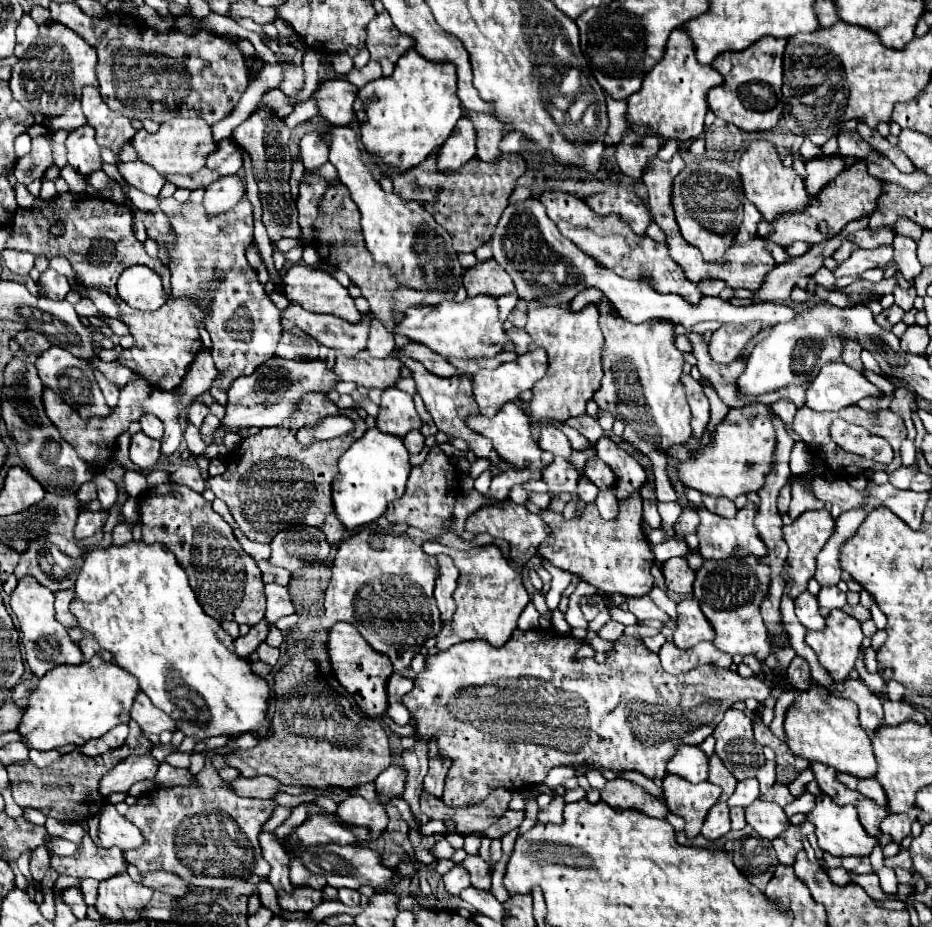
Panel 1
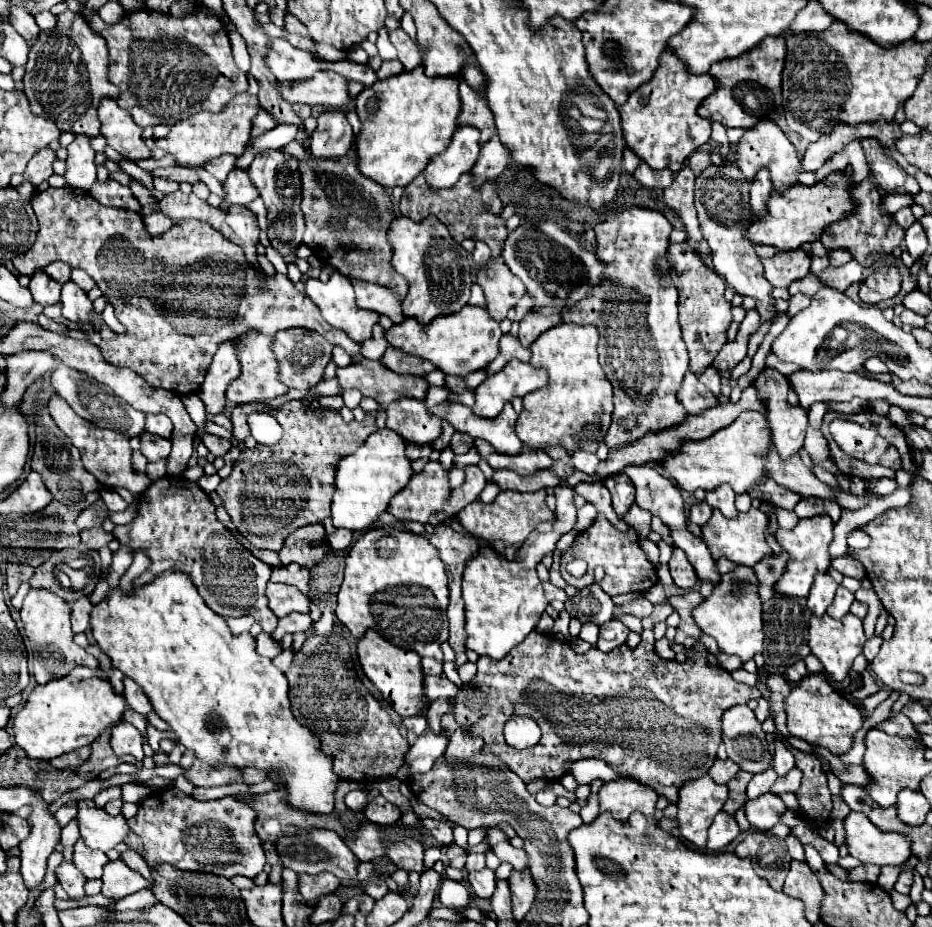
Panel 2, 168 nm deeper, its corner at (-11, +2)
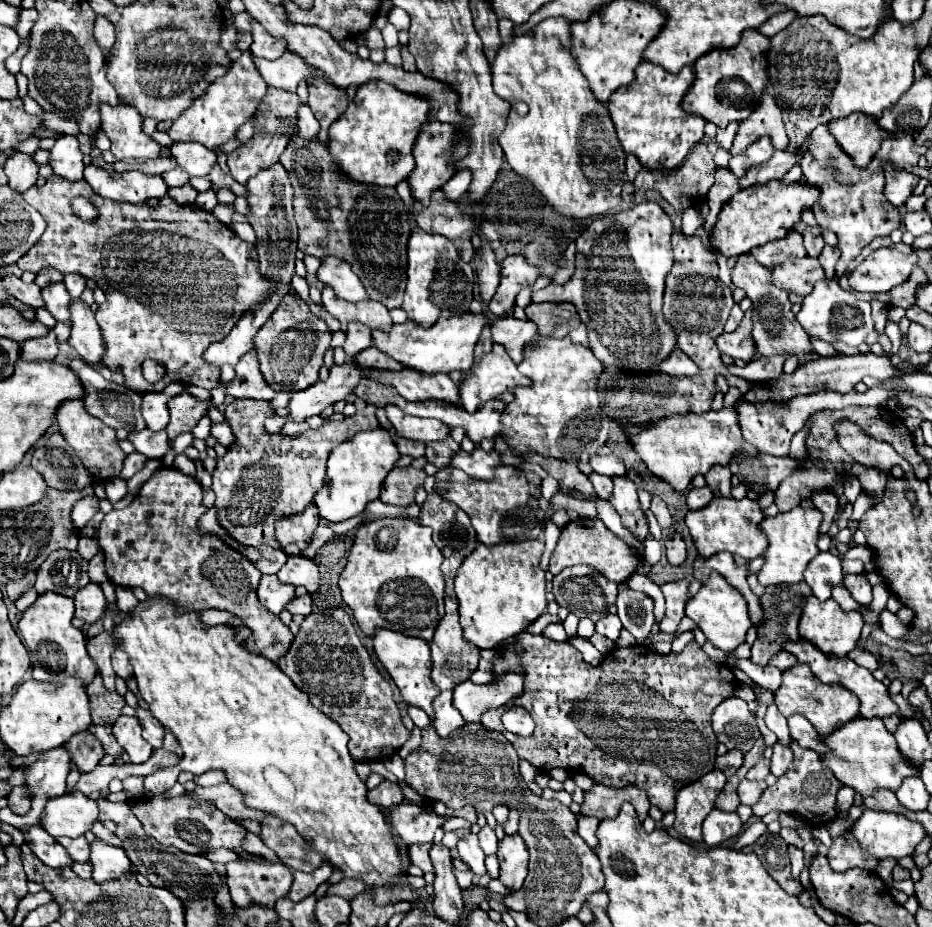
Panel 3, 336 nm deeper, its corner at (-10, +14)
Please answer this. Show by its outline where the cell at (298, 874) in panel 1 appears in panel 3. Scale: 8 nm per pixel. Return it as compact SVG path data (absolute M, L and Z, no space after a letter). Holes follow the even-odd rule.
M322 862L322 866L316 868L314 872L310 872L310 874L294 872L294 884L292 884L290 892L288 892L288 898L294 900L294 902L304 900L306 896L314 894L314 890L332 876L332 872L334 872L334 868L328 862Z

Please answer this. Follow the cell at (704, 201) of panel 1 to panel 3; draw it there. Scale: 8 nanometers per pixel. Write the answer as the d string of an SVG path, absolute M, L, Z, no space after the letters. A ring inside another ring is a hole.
M744 254L744 256L738 256L736 266L732 268L732 282L734 282L734 286L742 288L746 292L746 296L752 300L752 310L754 310L754 314L752 314L752 320L754 320L752 338L756 340L758 352L762 356L796 354L800 364L808 362L810 360L808 354L812 352L812 344L808 340L808 334L796 322L792 310L790 310L788 294L782 288L776 288L776 284L772 284L772 272L768 272L768 268L758 264L752 254Z

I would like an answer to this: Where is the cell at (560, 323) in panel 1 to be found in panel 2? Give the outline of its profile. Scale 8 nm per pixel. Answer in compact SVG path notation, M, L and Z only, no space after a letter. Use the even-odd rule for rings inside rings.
M563 322L557 328L543 332L531 344L533 356L529 364L547 370L549 382L545 388L523 398L523 410L517 418L515 432L527 448L539 450L561 446L569 456L577 450L595 454L605 440L613 412L613 388L599 364L597 340L597 328Z

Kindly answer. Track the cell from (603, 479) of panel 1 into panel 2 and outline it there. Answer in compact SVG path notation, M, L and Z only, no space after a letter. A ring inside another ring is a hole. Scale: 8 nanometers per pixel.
M617 474L617 476L603 478L603 484L609 488L609 492L613 496L615 512L619 514L619 518L623 518L623 514L635 504L635 488L633 488L631 480L625 474Z

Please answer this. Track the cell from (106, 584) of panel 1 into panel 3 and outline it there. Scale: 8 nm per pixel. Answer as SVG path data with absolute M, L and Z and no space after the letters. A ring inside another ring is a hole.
M154 596L154 598L148 598L148 604L136 604L136 608L128 614L124 614L124 618L114 626L112 630L112 638L116 640L116 648L124 650L128 656L130 656L130 664L134 668L134 678L138 682L138 688L140 688L140 696L148 702L152 714L160 720L160 724L168 730L172 730L172 734L178 738L180 746L182 746L182 754L184 754L184 760L180 762L176 767L171 769L160 769L154 774L148 775L144 779L144 793L147 795L161 794L171 789L178 780L179 773L181 771L192 772L192 774L202 774L206 770L224 770L226 776L228 776L228 782L236 788L240 788L244 794L246 794L246 800L244 804L250 806L250 808L256 808L256 810L264 810L272 816L278 816L282 818L284 822L290 822L296 826L296 830L308 840L314 844L314 848L318 852L322 852L328 862L334 866L334 868L342 868L344 870L344 878L362 878L366 882L366 890L372 890L374 900L376 904L386 904L386 902L398 902L398 900L414 900L418 898L418 894L414 890L392 890L392 884L400 880L400 876L404 874L402 870L402 864L400 864L400 858L398 858L398 846L396 846L396 840L394 840L394 834L392 830L388 828L386 824L386 818L384 814L380 812L378 806L370 804L368 798L366 798L366 784L358 778L356 770L354 770L354 760L350 758L350 752L346 748L348 744L348 736L346 732L342 732L342 728L332 722L328 716L324 716L318 708L314 708L310 702L308 702L308 696L304 692L300 692L292 680L280 670L280 666L272 660L268 660L266 656L260 656L260 654L254 654L254 652L248 652L248 648L244 648L244 642L236 640L236 628L234 626L228 626L228 624L218 624L218 626L206 626L202 620L200 620L200 612L186 612L186 610L180 610L172 600L168 600L166 596Z

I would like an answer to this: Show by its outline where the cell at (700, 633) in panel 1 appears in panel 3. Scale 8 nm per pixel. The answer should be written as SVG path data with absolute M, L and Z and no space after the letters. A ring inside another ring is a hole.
M676 580L662 584L662 594L666 598L666 616L660 622L660 630L674 634L678 630L678 624L684 618L684 608L688 602L688 580Z

